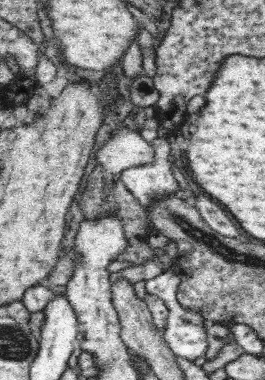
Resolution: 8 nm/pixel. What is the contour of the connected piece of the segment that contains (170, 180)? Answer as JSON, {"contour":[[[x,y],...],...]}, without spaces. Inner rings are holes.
{"contour":[[[157,138],[151,145],[155,149],[153,161],[135,168],[127,168],[120,176],[120,181],[144,208],[149,219],[151,206],[155,206],[161,200],[177,196],[177,192],[181,190],[181,186],[171,173],[169,142]]]}

